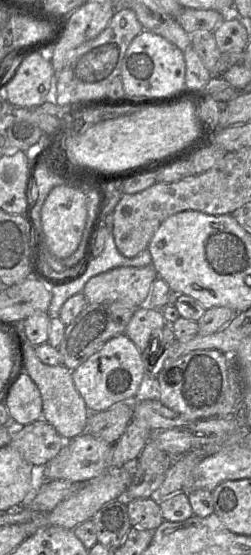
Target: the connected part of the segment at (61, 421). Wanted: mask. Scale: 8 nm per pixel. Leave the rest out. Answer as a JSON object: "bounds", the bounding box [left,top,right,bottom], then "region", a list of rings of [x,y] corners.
{"bounds":[17,322,90,440],"region":[[[17,322],[19,332],[24,342],[26,355],[27,374],[37,385],[42,398],[42,418],[52,425],[64,440],[70,440],[86,431],[86,425],[90,416],[84,399],[75,387],[72,379],[72,371],[63,365],[49,366],[42,363],[35,354],[35,346],[27,339],[23,322]]]}

